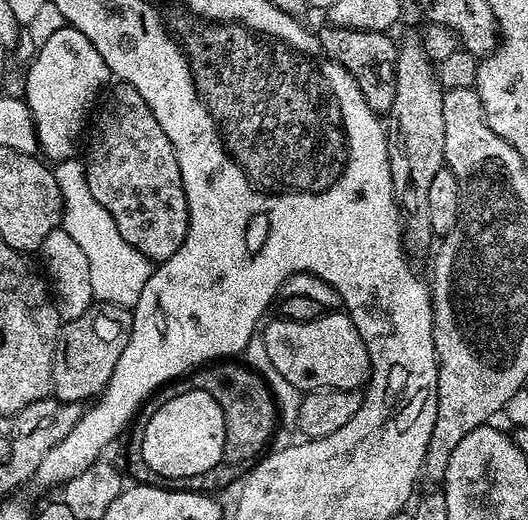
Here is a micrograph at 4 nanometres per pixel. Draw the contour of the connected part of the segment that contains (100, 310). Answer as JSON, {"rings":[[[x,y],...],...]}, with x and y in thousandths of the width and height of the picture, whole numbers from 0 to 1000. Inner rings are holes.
{"rings":[[[178,581],[157,604],[150,604],[150,612],[129,617],[108,648],[98,760],[129,777],[153,777],[189,763],[206,738],[210,719],[218,719],[218,696],[225,696],[225,681],[233,681],[250,633],[250,598],[223,585]]]}

